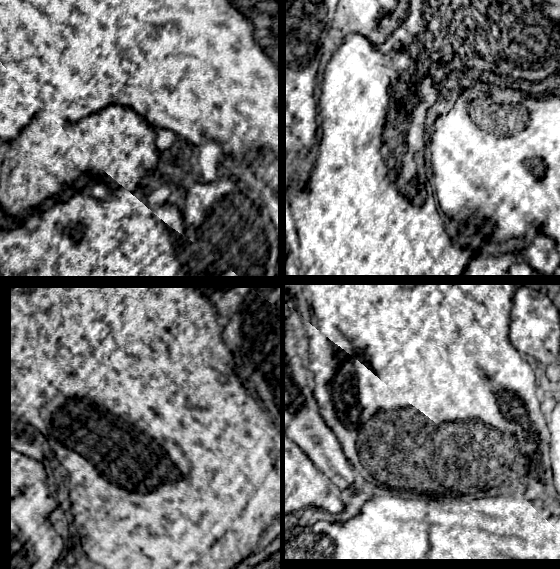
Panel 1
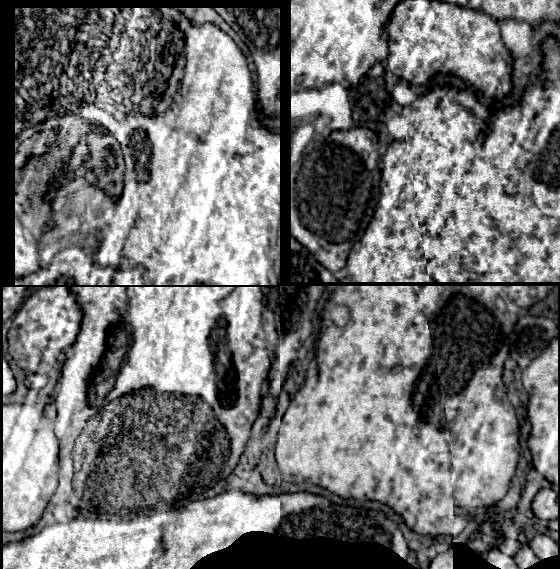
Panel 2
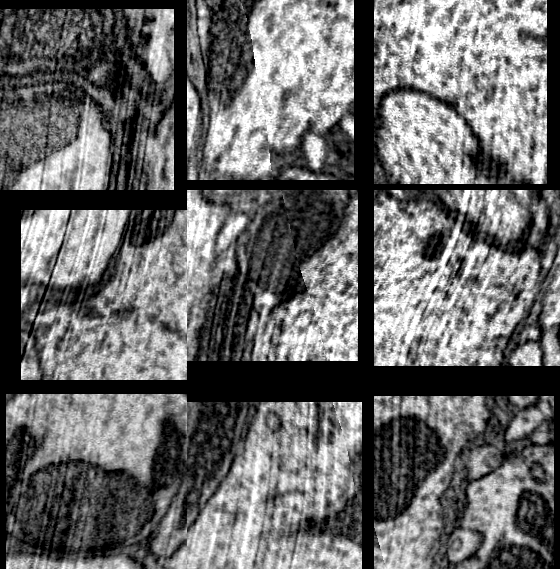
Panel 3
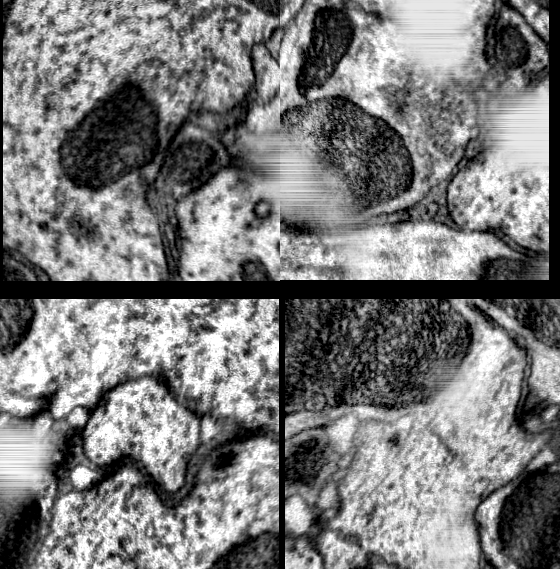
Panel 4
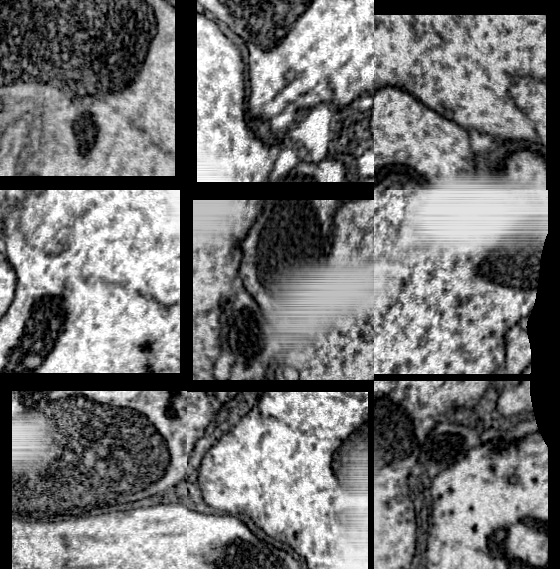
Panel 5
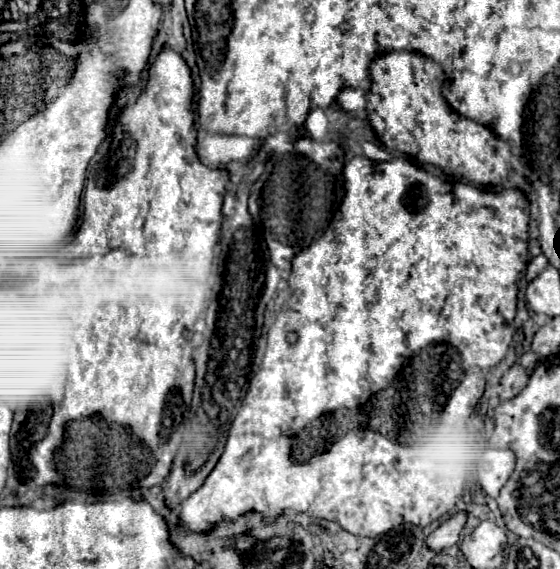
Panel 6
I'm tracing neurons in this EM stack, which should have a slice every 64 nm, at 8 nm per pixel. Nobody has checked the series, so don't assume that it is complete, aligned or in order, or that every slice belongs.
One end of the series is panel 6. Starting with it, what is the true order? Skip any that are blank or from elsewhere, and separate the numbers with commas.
6, 3, 1, 2, 5, 4

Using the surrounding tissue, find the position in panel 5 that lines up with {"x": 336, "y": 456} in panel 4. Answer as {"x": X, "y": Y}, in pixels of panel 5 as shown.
{"x": 20, "y": 148}

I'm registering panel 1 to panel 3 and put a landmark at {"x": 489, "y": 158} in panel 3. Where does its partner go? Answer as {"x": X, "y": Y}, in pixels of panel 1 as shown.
{"x": 16, "y": 150}

